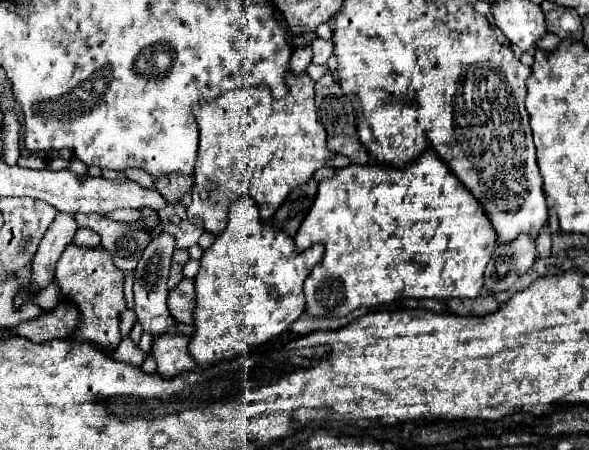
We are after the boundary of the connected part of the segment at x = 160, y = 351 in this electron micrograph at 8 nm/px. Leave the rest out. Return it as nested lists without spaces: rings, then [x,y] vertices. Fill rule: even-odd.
[[[163,334],[153,342],[151,356],[157,362],[157,372],[163,378],[173,378],[181,372],[197,370],[197,362],[189,356],[189,336],[185,334]]]

